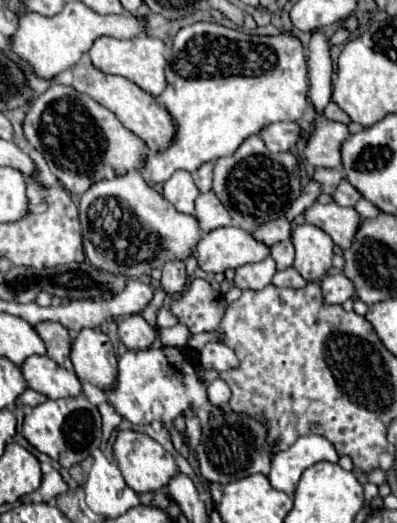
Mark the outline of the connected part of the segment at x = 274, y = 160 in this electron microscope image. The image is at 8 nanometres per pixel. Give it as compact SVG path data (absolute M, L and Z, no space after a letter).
M252 135L232 155L216 161L212 191L228 209L234 225L252 233L264 223L284 217L288 207L300 197L298 159L292 153L268 151L260 135Z

